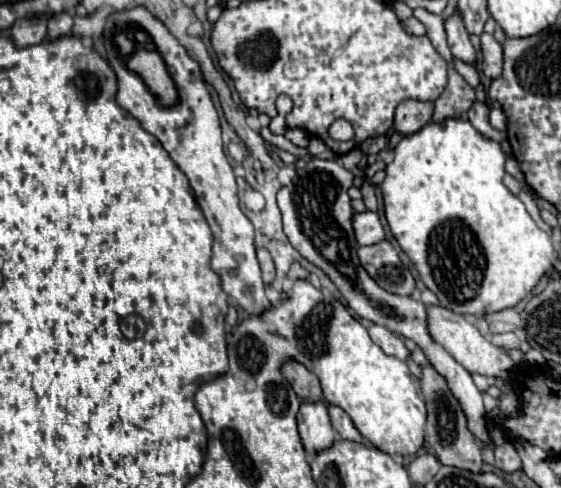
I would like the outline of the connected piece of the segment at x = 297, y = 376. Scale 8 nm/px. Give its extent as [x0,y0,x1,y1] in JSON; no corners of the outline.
[283,362,321,402]

